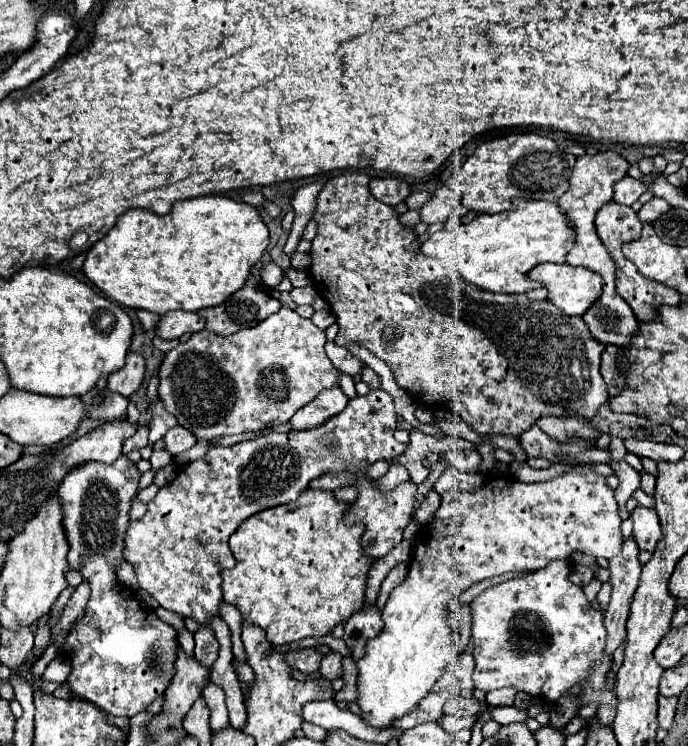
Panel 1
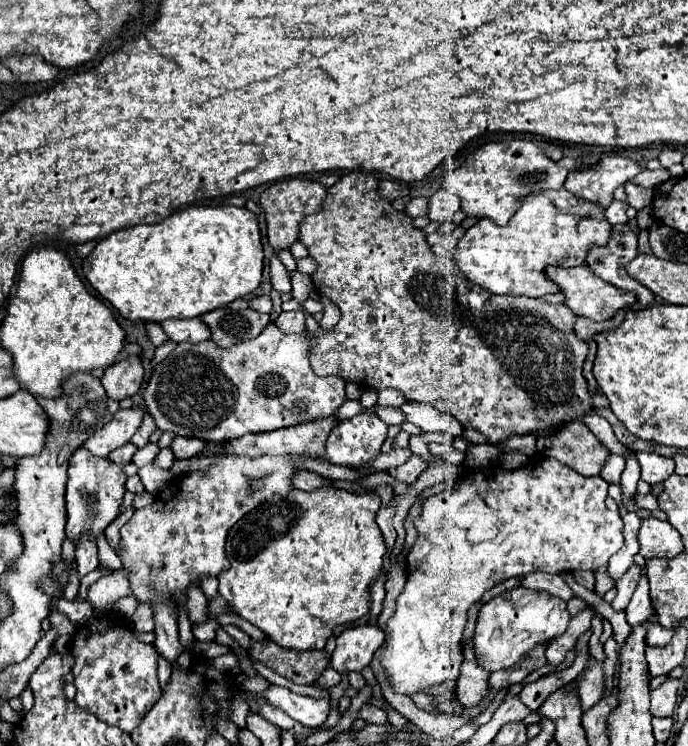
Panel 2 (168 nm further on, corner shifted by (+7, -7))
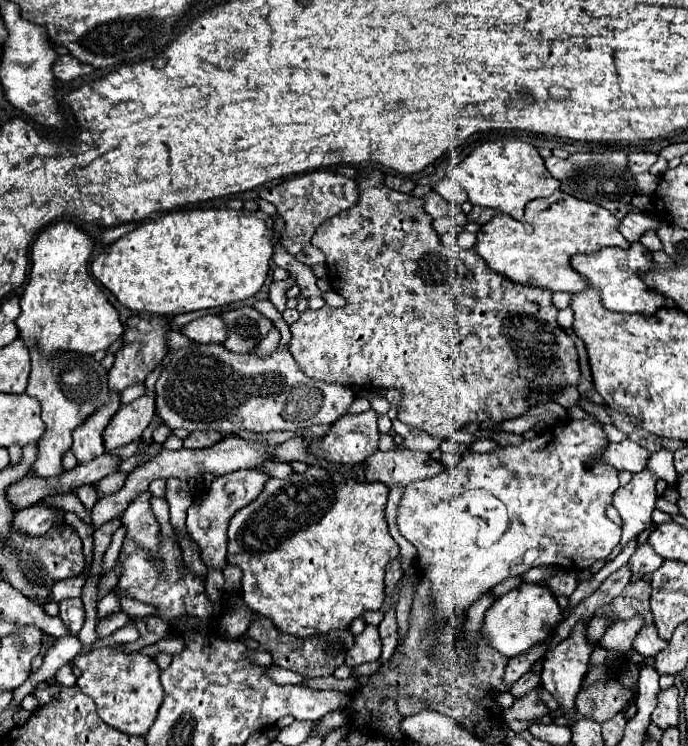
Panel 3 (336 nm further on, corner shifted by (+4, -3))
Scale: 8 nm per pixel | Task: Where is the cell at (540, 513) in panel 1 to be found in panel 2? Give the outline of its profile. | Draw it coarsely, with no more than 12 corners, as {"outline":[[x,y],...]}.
{"outline":[[550,457],[424,501],[380,667],[460,675],[466,611],[624,545],[608,483]]}

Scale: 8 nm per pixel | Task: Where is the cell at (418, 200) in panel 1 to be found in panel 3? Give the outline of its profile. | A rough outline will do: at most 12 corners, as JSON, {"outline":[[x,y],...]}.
{"outline":[[439,193],[425,195],[425,211],[433,217],[447,215],[447,201]]}

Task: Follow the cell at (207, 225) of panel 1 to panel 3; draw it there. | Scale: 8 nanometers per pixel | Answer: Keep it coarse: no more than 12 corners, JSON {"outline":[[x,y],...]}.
{"outline":[[179,209],[145,221],[91,271],[137,313],[253,297],[263,211]]}

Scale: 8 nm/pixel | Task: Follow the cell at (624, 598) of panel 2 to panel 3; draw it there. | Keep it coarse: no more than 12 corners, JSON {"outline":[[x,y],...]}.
{"outline":[[641,543],[629,559],[635,575],[651,575],[663,559]]}

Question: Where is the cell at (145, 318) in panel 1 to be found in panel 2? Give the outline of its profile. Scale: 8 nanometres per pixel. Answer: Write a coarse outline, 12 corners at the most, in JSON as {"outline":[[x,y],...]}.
{"outline":[[146,323],[148,339],[158,347],[168,337],[158,323]]}

